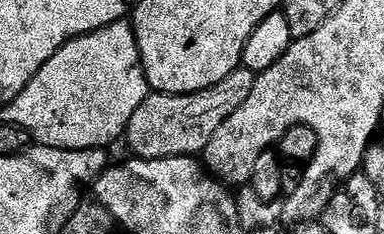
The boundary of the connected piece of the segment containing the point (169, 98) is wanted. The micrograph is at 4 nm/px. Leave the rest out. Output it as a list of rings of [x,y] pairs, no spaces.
[[[239,68],[228,75],[218,85],[208,87],[199,93],[155,93],[151,92],[150,96],[136,107],[136,115],[128,123],[124,134],[124,141],[130,144],[130,149],[135,158],[147,161],[148,159],[164,159],[165,157],[194,157],[200,155],[212,143],[212,135],[220,131],[220,123],[224,123],[252,95],[254,78],[256,74],[250,69]]]

